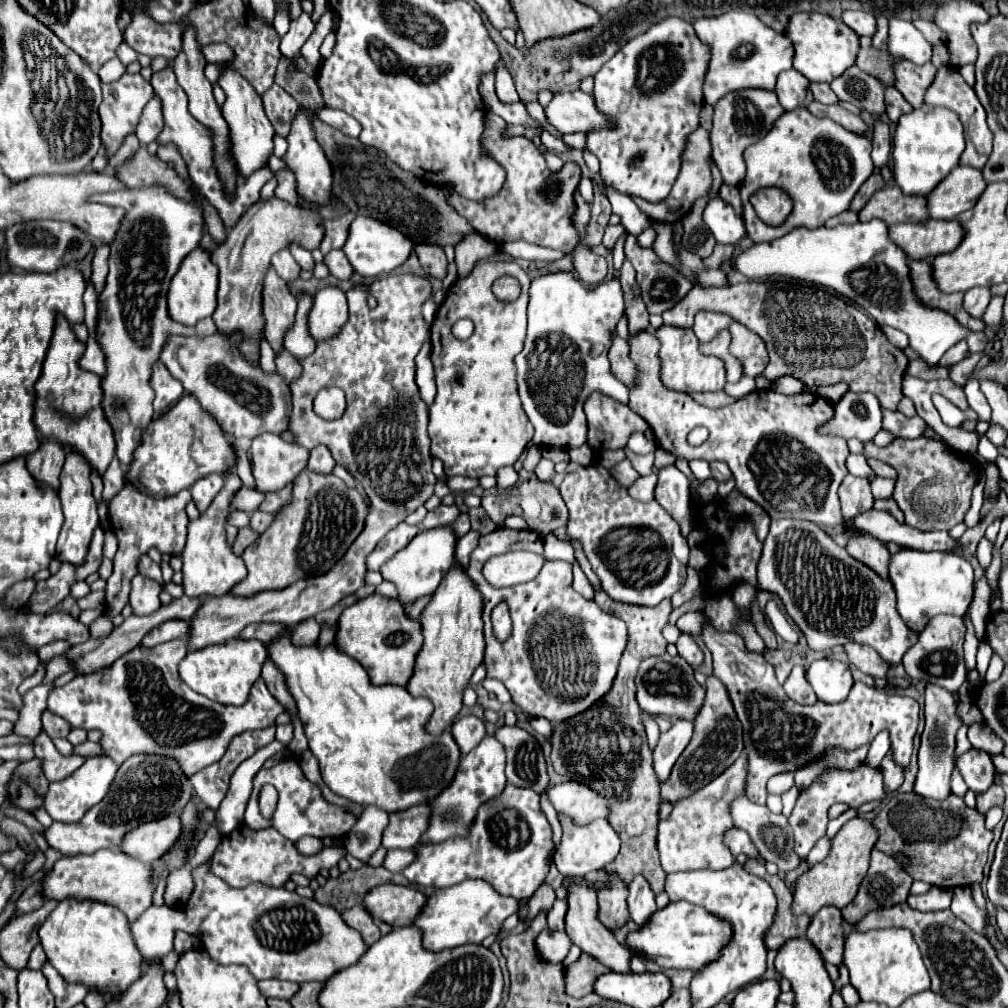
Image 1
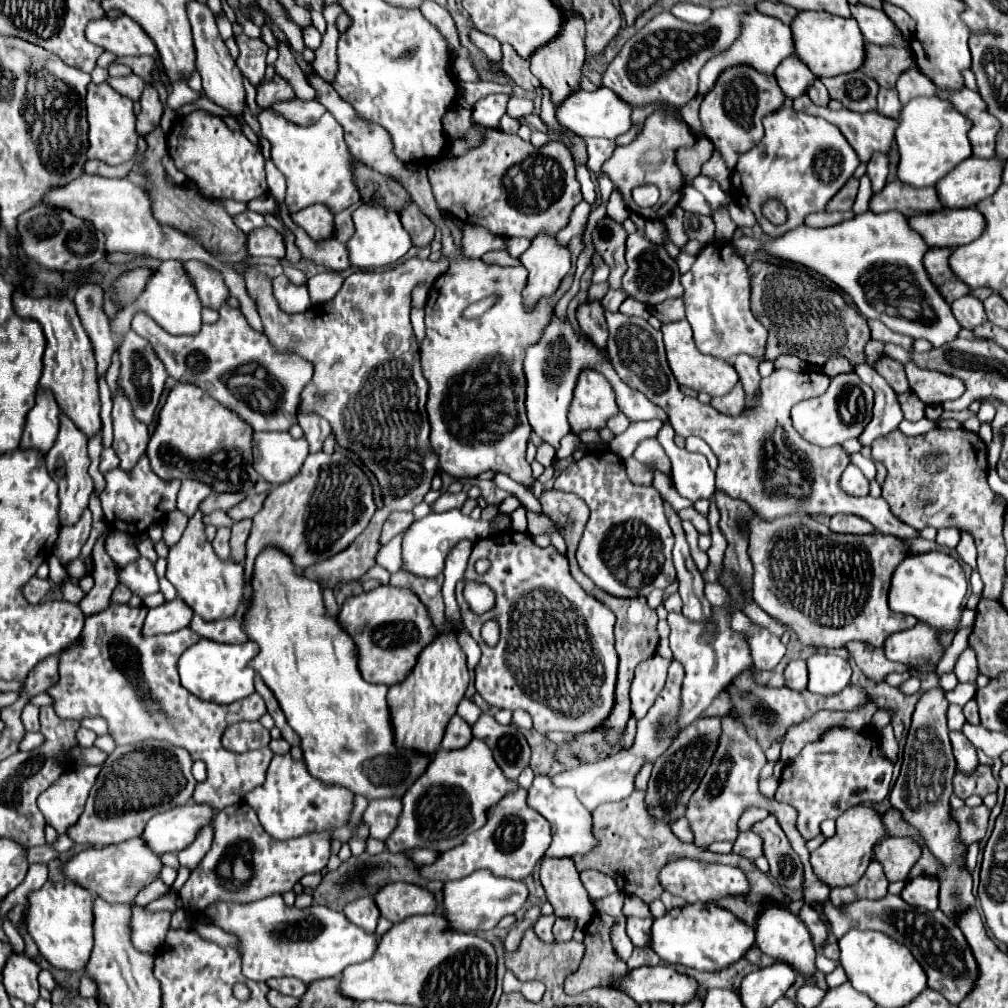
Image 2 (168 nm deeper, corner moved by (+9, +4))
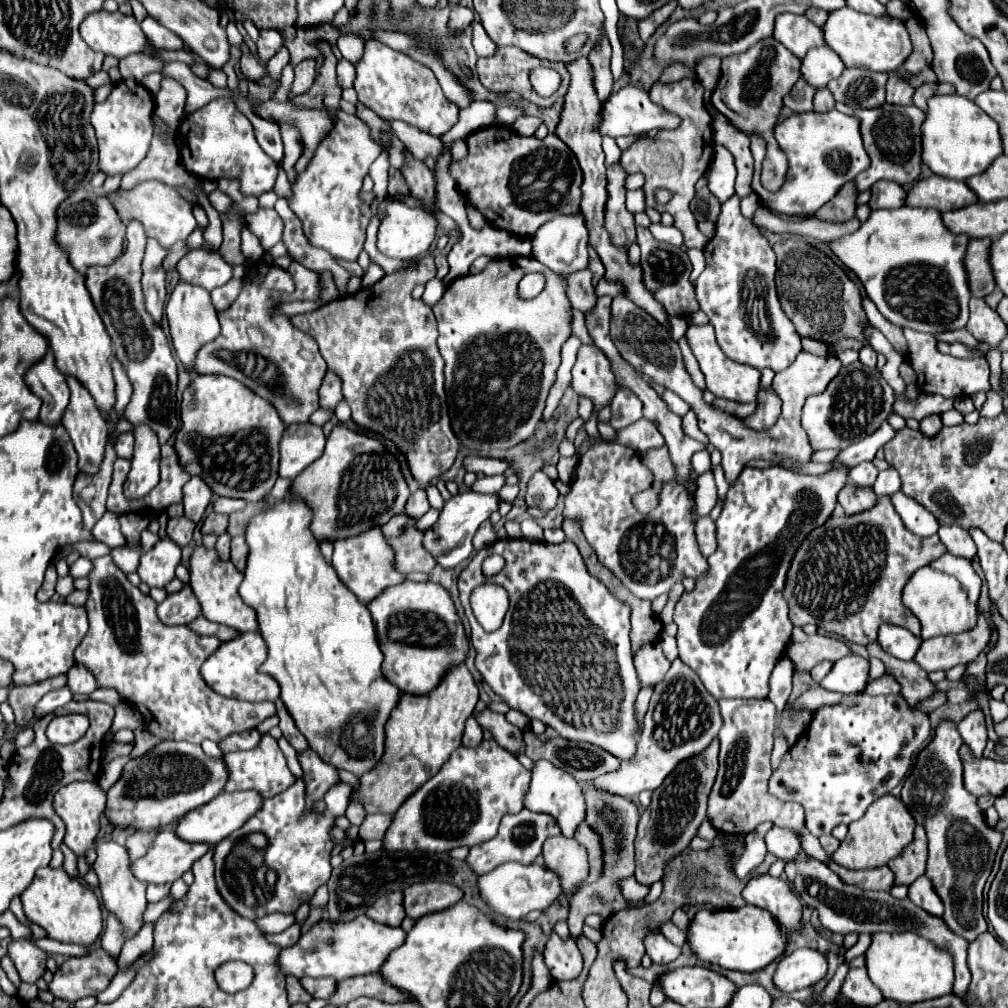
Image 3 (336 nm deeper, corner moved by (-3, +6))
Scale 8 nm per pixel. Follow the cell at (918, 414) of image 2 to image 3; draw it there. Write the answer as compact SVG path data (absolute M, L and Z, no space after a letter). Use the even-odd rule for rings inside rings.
M932 414L932 416L926 416L922 422L920 422L920 430L924 434L932 434L932 432L938 432L942 428L942 422L940 422L940 416L938 414Z

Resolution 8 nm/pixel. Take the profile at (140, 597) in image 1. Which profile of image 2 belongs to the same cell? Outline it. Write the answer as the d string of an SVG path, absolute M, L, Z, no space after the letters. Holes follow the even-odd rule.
M140 556L138 562L130 562L126 568L120 570L120 582L126 584L140 598L154 594L160 588L158 576L154 572L154 564L144 556Z

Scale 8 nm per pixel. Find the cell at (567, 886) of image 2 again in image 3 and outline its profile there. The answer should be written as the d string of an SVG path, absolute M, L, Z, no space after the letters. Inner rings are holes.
M552 836L544 842L544 862L546 866L558 874L562 890L572 896L580 888L580 884L588 878L588 858L586 850L566 836Z

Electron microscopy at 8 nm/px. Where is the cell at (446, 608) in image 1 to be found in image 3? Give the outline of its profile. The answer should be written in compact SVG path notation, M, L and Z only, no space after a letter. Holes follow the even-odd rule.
M464 662L450 668L430 694L400 696L398 706L392 710L386 724L388 744L384 756L380 758L380 768L360 778L358 798L364 802L368 814L394 814L408 796L412 796L440 770L448 756L460 746L464 722L472 716L476 702L478 688Z

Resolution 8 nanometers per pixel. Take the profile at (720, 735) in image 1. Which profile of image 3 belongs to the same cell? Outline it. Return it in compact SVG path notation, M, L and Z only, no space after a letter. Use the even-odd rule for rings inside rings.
M712 740L712 744L692 758L682 760L666 780L654 790L652 804L642 812L636 834L636 880L644 886L652 886L662 878L662 868L666 860L670 860L676 852L684 850L690 840L696 836L700 822L706 818L706 802L708 792L714 784L718 772L718 748L720 742Z

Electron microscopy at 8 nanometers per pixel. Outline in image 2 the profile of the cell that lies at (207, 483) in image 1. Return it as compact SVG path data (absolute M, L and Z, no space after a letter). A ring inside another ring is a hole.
M184 480L182 488L178 492L178 510L184 512L188 518L192 518L192 514L198 510L198 504L210 494L212 490L208 490L206 484L196 482L196 480Z

